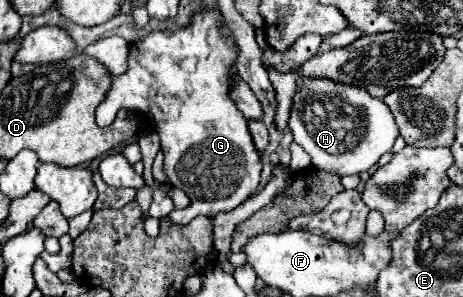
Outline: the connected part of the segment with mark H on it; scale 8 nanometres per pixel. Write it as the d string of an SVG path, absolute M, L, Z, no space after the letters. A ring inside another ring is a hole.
M304 79L300 89L294 97L294 107L288 121L290 131L294 133L294 141L302 145L302 149L312 157L312 165L316 169L336 173L336 175L354 175L368 171L378 163L378 159L388 153L398 137L398 127L394 121L394 115L390 109L382 103L382 99L372 97L368 91L360 87L350 87L342 83L334 83L328 79ZM314 95L330 95L340 97L342 101L350 101L352 107L358 111L358 117L364 125L362 131L356 131L358 135L348 135L346 121L344 119L328 119L328 117L314 117Z

